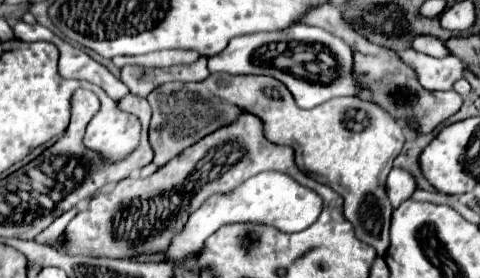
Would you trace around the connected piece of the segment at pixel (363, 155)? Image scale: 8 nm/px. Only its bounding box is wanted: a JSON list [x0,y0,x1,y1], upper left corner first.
[148,74,404,252]

